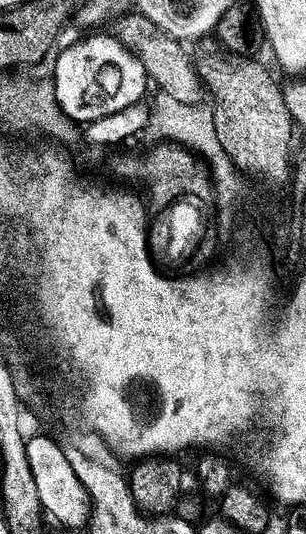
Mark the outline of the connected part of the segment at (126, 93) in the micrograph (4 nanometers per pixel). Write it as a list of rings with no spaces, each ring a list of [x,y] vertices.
[[[105,34],[67,47],[58,56],[51,79],[63,112],[76,124],[90,124],[138,105],[145,89],[151,86],[139,59],[116,36],[109,35],[108,38]]]

